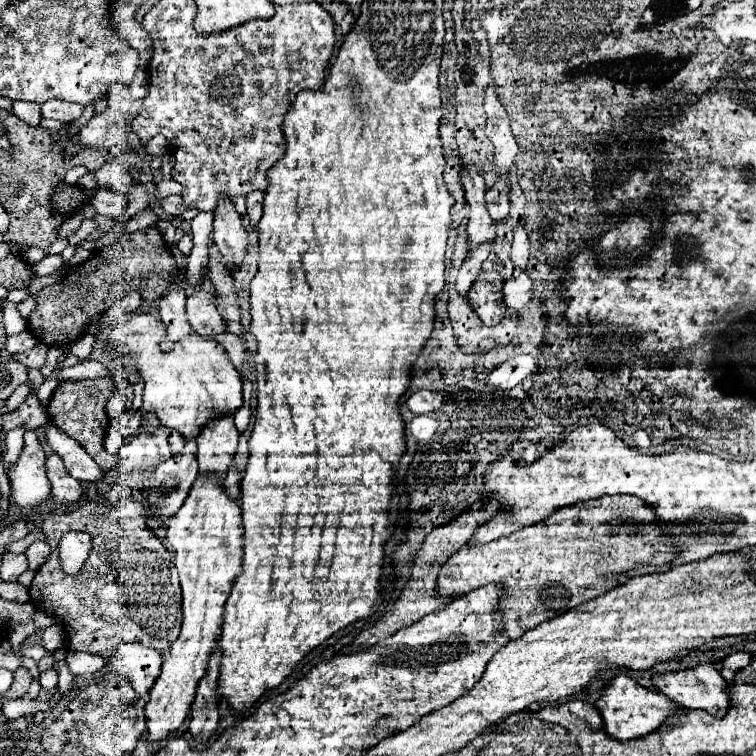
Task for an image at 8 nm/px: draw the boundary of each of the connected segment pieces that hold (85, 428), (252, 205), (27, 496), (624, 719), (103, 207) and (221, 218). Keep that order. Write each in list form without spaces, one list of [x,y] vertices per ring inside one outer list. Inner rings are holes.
[[[115,377],[85,379],[85,381],[63,381],[47,405],[49,421],[55,427],[59,427],[61,431],[65,431],[69,437],[73,437],[77,443],[81,443],[85,447],[85,451],[99,463],[101,469],[107,469],[103,439],[105,439],[105,431],[109,427],[109,417],[107,417],[105,409],[107,409],[109,397],[115,391],[117,391]]]
[[[253,191],[247,195],[247,217],[251,221],[251,227],[255,227],[261,219],[261,203],[263,203],[261,191]]]
[[[27,431],[25,447],[19,455],[19,461],[7,467],[11,479],[11,499],[23,509],[33,511],[51,497],[51,483],[47,479],[45,459],[47,455],[37,433]]]
[[[617,675],[611,681],[611,685],[601,693],[595,707],[601,713],[603,727],[605,727],[607,735],[617,739],[617,741],[645,737],[649,733],[653,733],[655,729],[659,729],[667,717],[673,717],[677,713],[677,705],[673,701],[669,701],[663,693],[655,693],[651,689],[645,689],[635,679],[625,677],[625,675]]]
[[[99,189],[91,197],[91,205],[97,209],[99,215],[107,215],[107,217],[119,219],[127,209],[127,197],[121,195],[121,193],[115,193],[115,191]]]
[[[225,193],[219,195],[213,215],[213,241],[217,249],[229,261],[243,261],[243,257],[247,255],[247,231],[241,223],[239,213],[235,211],[233,201]]]

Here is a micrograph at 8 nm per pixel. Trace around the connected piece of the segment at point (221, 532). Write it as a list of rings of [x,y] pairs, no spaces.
[[[199,475],[181,509],[169,519],[167,541],[175,551],[175,565],[183,589],[183,627],[161,667],[161,675],[153,685],[153,691],[149,693],[145,707],[149,741],[167,739],[183,725],[195,699],[201,675],[207,671],[209,655],[217,647],[225,601],[231,593],[233,581],[241,573],[243,561],[243,523],[239,501],[231,501],[217,479]]]

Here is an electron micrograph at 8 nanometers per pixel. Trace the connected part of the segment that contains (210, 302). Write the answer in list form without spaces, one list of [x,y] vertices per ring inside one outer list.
[[[195,289],[187,299],[187,319],[195,333],[213,339],[217,333],[225,333],[227,325],[215,307],[215,295],[203,289]]]

